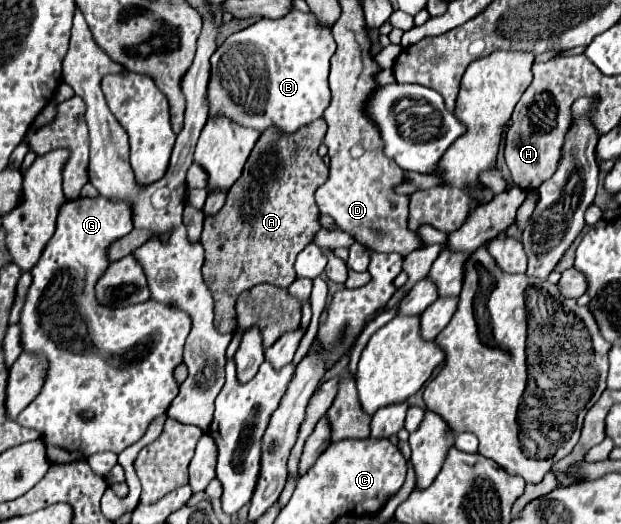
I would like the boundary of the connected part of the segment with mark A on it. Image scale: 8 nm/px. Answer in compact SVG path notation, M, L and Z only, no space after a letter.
M318 119L306 127L300 127L294 135L282 137L276 129L268 129L256 141L240 179L230 187L224 207L204 221L202 247L206 251L202 277L214 297L214 323L220 333L234 333L236 329L236 299L242 291L258 285L270 283L280 289L288 289L296 279L294 259L310 243L312 235L318 231L318 207L314 201L314 191L328 179L328 167L318 155L318 147L324 139L326 123Z

